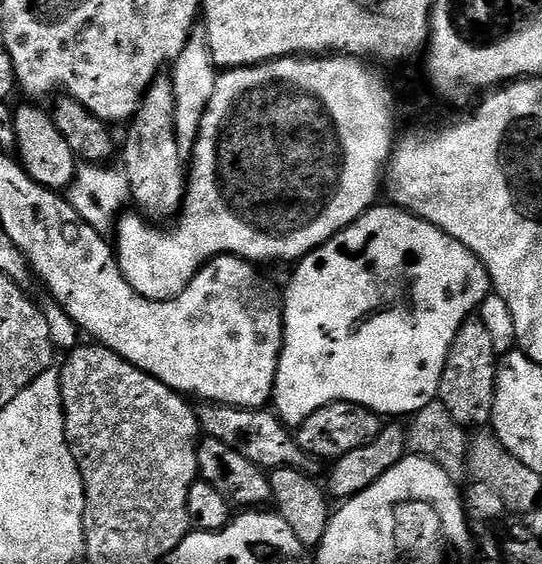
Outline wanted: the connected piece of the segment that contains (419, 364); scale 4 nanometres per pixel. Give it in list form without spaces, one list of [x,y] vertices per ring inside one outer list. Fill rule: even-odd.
[[[392,204],[381,205],[374,205],[372,210],[359,216],[347,228],[339,231],[334,238],[327,240],[319,248],[315,248],[300,259],[296,263],[297,271],[294,272],[289,287],[284,287],[285,339],[281,345],[281,359],[273,385],[271,406],[277,417],[290,428],[301,426],[303,420],[311,416],[311,412],[332,402],[354,402],[360,406],[368,406],[378,416],[386,416],[385,414],[412,416],[417,411],[427,408],[427,404],[431,404],[438,397],[437,389],[441,383],[445,361],[459,328],[464,322],[469,321],[471,312],[476,311],[479,304],[485,302],[487,298],[485,266],[462,242],[455,240],[448,232],[440,230],[435,224],[409,213],[408,210],[400,210]]]

